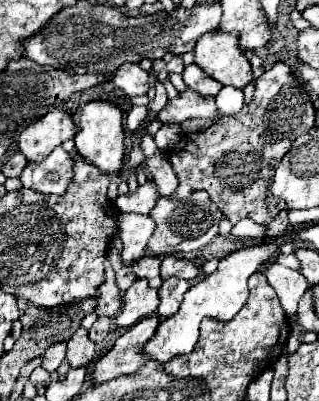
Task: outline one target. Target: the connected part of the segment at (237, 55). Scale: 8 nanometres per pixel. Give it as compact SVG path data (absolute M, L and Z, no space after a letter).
M208 32L194 48L194 64L220 84L244 88L250 80L250 62L238 48L238 36L228 32Z

